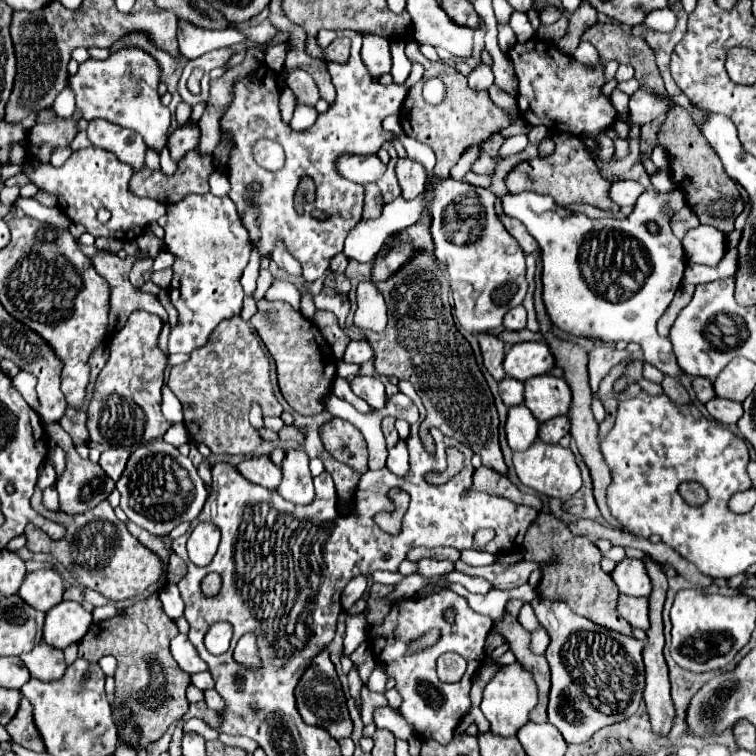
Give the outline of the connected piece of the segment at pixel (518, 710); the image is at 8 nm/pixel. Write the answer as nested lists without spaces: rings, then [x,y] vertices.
[[[519,662],[503,666],[483,690],[481,712],[491,722],[491,732],[497,736],[505,738],[515,736],[519,728],[529,722],[529,712],[535,706],[537,706],[537,684],[533,682],[533,676],[527,672],[527,668],[523,668],[523,664]]]

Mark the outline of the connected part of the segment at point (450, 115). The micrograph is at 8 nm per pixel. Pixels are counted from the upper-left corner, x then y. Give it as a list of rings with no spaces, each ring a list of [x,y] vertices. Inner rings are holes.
[[[417,40],[407,42],[405,54],[407,54],[407,58],[411,62],[421,62],[423,68],[425,68],[425,74],[423,74],[423,80],[417,82],[409,90],[409,94],[407,94],[407,98],[405,98],[405,102],[401,106],[399,118],[407,120],[411,136],[415,140],[427,144],[435,152],[435,156],[437,156],[435,176],[437,178],[447,178],[449,170],[459,162],[459,158],[465,152],[465,148],[471,146],[473,142],[485,140],[493,132],[499,132],[499,130],[507,128],[509,126],[509,116],[491,102],[487,90],[471,90],[467,86],[467,78],[461,72],[457,72],[453,66],[427,60],[419,50],[419,42]],[[433,76],[437,76],[437,78],[441,78],[445,82],[445,100],[441,104],[437,104],[437,106],[427,104],[423,100],[423,96],[421,96],[423,82],[427,78],[433,78]]]

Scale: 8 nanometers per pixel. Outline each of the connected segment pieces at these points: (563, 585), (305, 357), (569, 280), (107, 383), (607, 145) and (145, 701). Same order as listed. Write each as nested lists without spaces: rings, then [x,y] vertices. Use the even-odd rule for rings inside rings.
[[[543,512],[525,534],[525,540],[523,540],[523,558],[525,560],[543,562],[543,560],[549,560],[553,554],[557,554],[561,558],[559,564],[543,568],[543,576],[537,586],[537,596],[541,596],[545,600],[565,602],[575,614],[585,616],[587,620],[591,620],[599,626],[605,626],[609,630],[615,630],[619,634],[633,636],[629,622],[625,622],[625,618],[621,618],[617,614],[619,590],[617,590],[611,574],[603,572],[599,566],[599,562],[601,562],[599,548],[587,538],[571,536],[561,526],[563,524],[557,522],[557,518],[553,514]]]
[[[265,298],[257,302],[257,312],[249,322],[277,364],[279,388],[289,406],[303,416],[323,412],[323,402],[329,396],[337,376],[337,358],[333,358],[329,344],[323,340],[319,328],[291,304],[281,300],[269,302]]]
[[[647,190],[639,196],[635,210],[625,220],[589,218],[581,212],[571,212],[567,208],[557,206],[551,196],[535,192],[521,192],[517,196],[507,194],[501,198],[501,202],[505,214],[521,220],[527,226],[529,234],[539,242],[543,260],[543,302],[551,322],[567,334],[583,336],[595,342],[619,342],[619,340],[637,342],[643,350],[645,362],[659,368],[665,376],[671,376],[681,382],[685,372],[675,360],[669,338],[661,338],[657,334],[655,324],[663,316],[665,308],[671,304],[683,280],[683,270],[687,266],[681,240],[677,240],[671,232],[671,216],[677,210],[681,210],[681,206],[687,206],[685,194],[681,194],[681,190],[673,192]],[[647,220],[653,220],[661,226],[661,232],[657,236],[651,236],[647,232],[645,228]]]
[[[135,311],[127,324],[109,342],[109,360],[97,376],[93,398],[87,408],[87,430],[95,444],[105,446],[139,446],[161,438],[171,422],[161,414],[161,386],[167,364],[165,354],[157,348],[161,318],[145,311]]]
[[[531,38],[527,42],[519,42],[509,50],[509,58],[515,66],[515,74],[519,78],[517,90],[517,106],[521,116],[531,124],[543,124],[553,132],[569,132],[575,136],[593,134],[597,138],[597,152],[609,160],[613,154],[613,140],[603,132],[615,122],[617,112],[609,98],[601,94],[603,80],[603,64],[601,66],[585,66],[579,64],[573,56],[567,56],[557,50],[555,44],[543,42],[539,38]]]
[[[151,594],[143,602],[135,602],[125,610],[125,614],[127,618],[95,622],[79,642],[79,658],[85,658],[91,664],[107,654],[117,658],[115,702],[125,700],[133,710],[133,718],[129,726],[125,726],[121,738],[143,750],[157,740],[171,722],[179,720],[187,712],[185,688],[189,686],[189,674],[185,674],[171,656],[169,642],[179,634],[179,630],[177,624],[165,614],[157,594]]]

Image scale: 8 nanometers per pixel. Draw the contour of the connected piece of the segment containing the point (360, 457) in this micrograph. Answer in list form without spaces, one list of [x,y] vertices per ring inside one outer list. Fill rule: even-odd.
[[[333,418],[329,424],[321,428],[321,438],[323,438],[325,448],[335,460],[351,466],[359,474],[369,470],[367,468],[367,444],[355,426],[351,426],[345,420]]]

